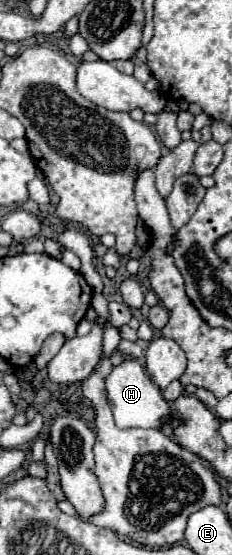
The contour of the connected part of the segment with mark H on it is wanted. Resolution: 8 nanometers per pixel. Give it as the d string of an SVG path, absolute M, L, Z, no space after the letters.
M125 359L123 363L115 365L109 377L105 377L107 401L113 409L115 423L119 429L143 427L143 429L157 429L163 425L163 417L171 415L171 403L167 403L157 385L151 383L145 369L135 359Z

